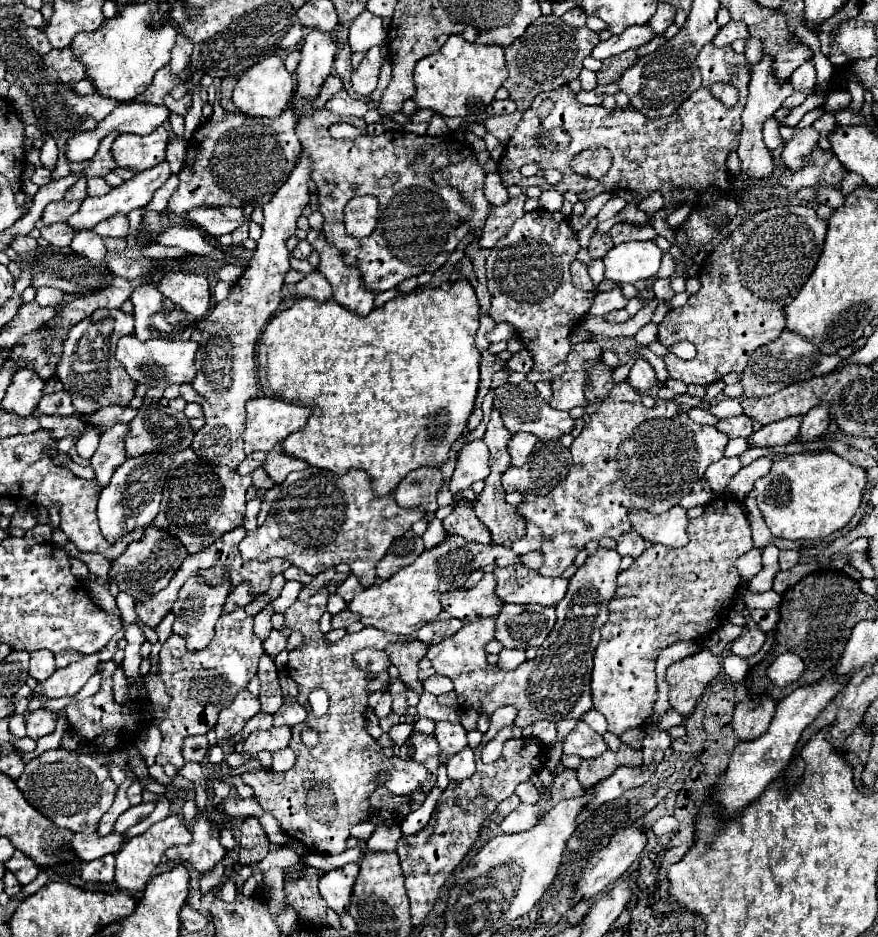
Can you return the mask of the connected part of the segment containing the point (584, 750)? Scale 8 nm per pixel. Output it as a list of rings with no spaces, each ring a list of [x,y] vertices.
[[[584,720],[576,724],[576,728],[564,738],[564,754],[578,754],[582,758],[594,758],[600,756],[606,750],[604,738],[594,732]]]

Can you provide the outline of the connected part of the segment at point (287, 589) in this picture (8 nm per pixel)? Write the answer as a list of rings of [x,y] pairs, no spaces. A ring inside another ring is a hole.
[[[286,582],[284,588],[282,588],[282,592],[280,592],[280,596],[272,602],[274,612],[286,612],[286,608],[296,602],[300,590],[302,590],[300,582]]]

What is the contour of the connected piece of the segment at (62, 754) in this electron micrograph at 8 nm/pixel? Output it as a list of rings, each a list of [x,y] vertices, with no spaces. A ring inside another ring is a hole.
[[[60,746],[44,752],[26,764],[26,770],[16,780],[24,798],[56,826],[68,828],[72,832],[94,834],[104,812],[114,802],[118,786],[112,782],[108,770],[83,753],[71,751]]]

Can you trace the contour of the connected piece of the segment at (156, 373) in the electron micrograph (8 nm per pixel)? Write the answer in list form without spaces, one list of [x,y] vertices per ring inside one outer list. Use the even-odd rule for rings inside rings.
[[[134,334],[130,336],[122,336],[118,340],[118,348],[116,348],[116,360],[120,364],[124,364],[128,376],[136,382],[136,384],[144,384],[144,386],[158,386],[158,388],[166,388],[170,384],[188,384],[192,382],[196,370],[194,370],[194,354],[198,350],[198,344],[192,340],[186,342],[174,342],[174,340],[138,340]]]

